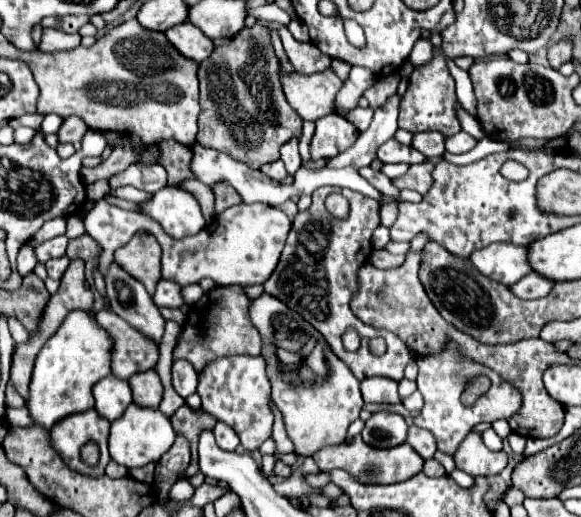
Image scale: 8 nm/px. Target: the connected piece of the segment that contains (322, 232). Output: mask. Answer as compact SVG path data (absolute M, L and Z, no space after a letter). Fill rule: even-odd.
M322 186L318 190L314 190L312 194L312 206L308 208L308 212L300 212L296 214L294 222L292 222L292 230L288 234L284 252L280 256L280 262L276 266L276 270L272 272L272 276L264 282L264 290L272 296L276 296L278 300L286 302L294 312L298 312L306 322L310 322L330 344L332 352L352 370L352 374L358 380L370 378L370 376L384 376L384 378L392 378L392 380L402 380L404 378L404 368L408 362L412 362L412 354L410 350L406 350L406 346L402 344L402 340L388 332L388 330L378 330L372 328L364 322L360 322L348 302L356 290L356 270L358 266L362 266L370 252L372 252L372 232L374 228L380 224L380 206L374 198L362 196L354 190L340 190L348 202L350 202L350 216L342 222L336 222L328 216L328 212L324 210L324 198L328 196L328 192L334 192L338 188L332 186ZM354 328L358 332L360 340L360 348L356 352L348 352L342 344L342 334ZM382 336L386 340L386 354L384 356L374 356L370 352L370 340Z

